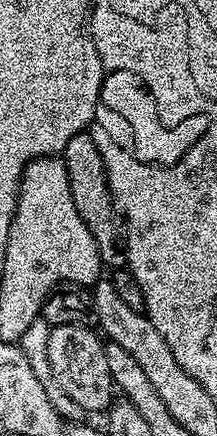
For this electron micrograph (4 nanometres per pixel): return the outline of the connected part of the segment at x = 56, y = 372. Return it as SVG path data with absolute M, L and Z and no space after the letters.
M52 325L47 338L47 362L51 362L51 374L55 382L59 382L59 390L63 390L67 398L83 406L85 413L104 413L113 403L115 389L111 370L107 366L105 344L92 327Z

